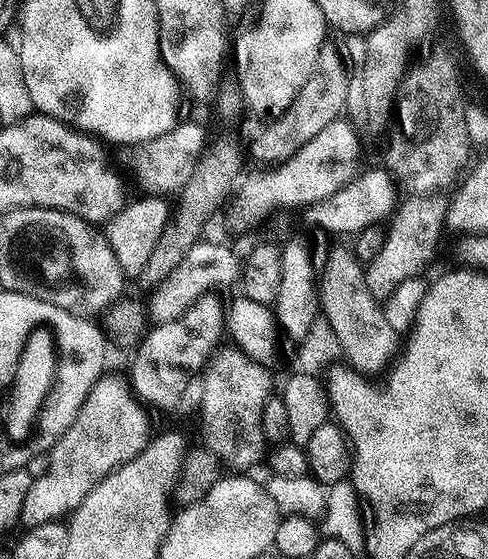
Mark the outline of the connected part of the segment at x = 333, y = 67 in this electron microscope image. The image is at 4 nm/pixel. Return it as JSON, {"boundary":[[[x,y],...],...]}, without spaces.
{"boundary":[[[328,39],[323,42],[321,51],[317,55],[317,67],[313,67],[313,75],[305,82],[305,87],[297,91],[297,99],[286,112],[280,114],[276,119],[264,127],[263,133],[255,137],[255,142],[251,145],[251,153],[263,163],[278,163],[289,159],[309,139],[314,139],[324,127],[329,127],[329,123],[340,120],[344,116],[343,108],[347,105],[347,100],[353,93],[353,77],[347,74],[347,65],[343,62],[343,57],[339,54],[339,49]]]}

